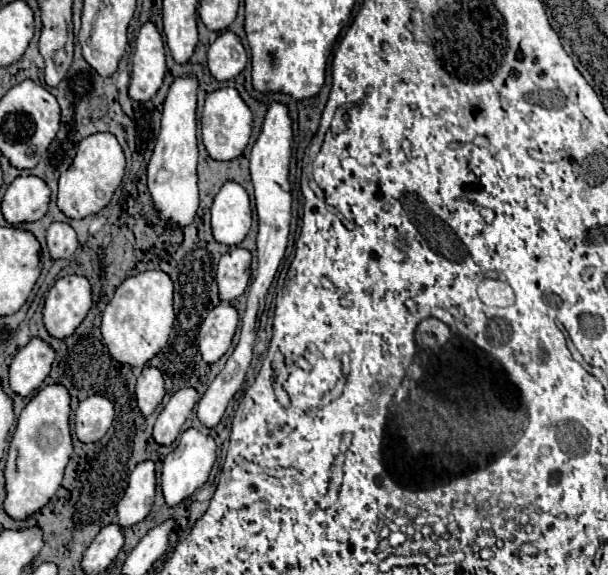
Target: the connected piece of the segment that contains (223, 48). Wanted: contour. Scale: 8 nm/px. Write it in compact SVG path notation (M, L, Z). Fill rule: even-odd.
M226 30L222 32L208 48L208 68L212 76L220 82L236 78L248 62L248 54L242 46L242 40Z

